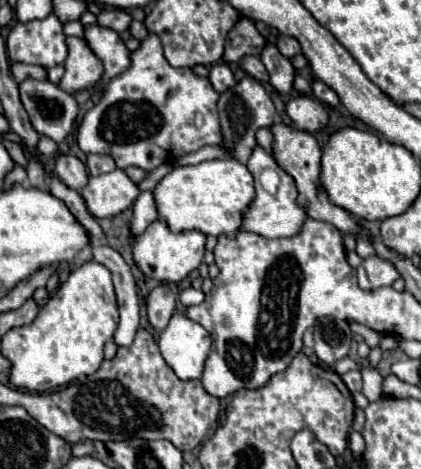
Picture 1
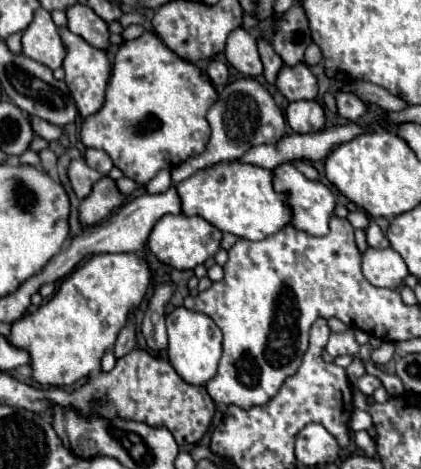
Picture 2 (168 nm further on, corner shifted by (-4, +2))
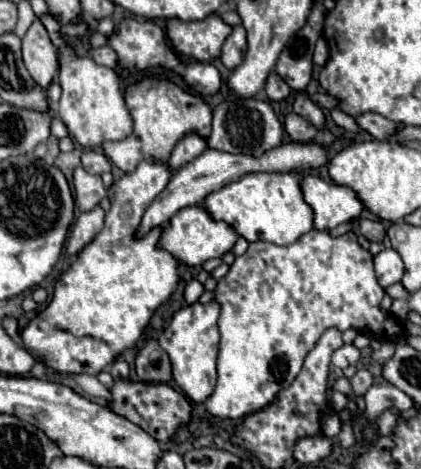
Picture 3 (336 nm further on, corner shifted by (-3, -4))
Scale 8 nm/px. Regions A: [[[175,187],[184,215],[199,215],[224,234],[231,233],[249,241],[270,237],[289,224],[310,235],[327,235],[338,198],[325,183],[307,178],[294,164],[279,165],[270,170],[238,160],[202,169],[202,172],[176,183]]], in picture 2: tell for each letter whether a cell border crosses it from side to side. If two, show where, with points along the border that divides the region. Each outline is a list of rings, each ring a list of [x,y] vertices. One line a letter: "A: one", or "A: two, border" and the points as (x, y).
A: two, border (272, 170), (274, 187), (287, 194), (287, 204), (292, 211), (291, 223)

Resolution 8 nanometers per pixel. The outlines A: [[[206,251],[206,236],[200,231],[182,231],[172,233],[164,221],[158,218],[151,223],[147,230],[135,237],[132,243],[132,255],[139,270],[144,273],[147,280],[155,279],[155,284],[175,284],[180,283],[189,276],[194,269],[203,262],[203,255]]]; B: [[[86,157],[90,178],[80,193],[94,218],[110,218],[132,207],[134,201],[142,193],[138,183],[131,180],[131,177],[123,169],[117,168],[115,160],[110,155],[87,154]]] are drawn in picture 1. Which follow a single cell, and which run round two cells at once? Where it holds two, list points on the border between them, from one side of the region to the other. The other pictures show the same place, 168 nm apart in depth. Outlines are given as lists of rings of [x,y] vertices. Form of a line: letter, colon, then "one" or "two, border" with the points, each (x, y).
A: one
B: two, border (118, 168), (104, 173), (90, 176)

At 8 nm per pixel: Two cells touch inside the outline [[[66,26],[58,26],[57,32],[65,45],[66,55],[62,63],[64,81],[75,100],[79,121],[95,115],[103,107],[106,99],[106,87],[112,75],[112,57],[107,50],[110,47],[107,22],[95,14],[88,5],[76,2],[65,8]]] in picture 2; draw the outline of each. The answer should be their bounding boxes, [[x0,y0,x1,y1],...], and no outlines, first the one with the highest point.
[[64,2,110,50],[57,26,112,121]]

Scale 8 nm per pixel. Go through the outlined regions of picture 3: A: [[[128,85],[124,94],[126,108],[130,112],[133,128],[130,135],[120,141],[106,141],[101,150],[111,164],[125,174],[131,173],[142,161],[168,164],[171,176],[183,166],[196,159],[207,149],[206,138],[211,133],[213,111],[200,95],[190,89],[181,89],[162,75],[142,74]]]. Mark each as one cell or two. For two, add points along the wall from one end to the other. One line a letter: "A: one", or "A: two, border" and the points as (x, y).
A: two, border (204, 140), (197, 134), (187, 134), (171, 150), (166, 161), (167, 163)

